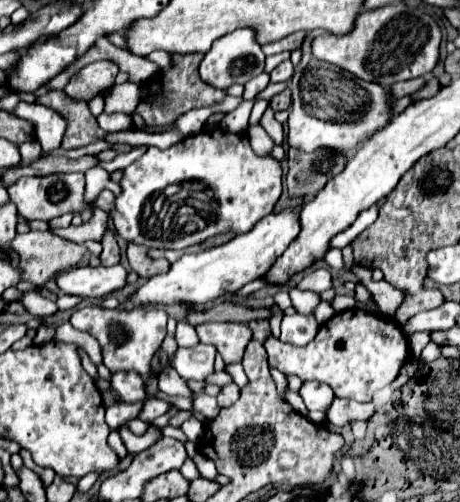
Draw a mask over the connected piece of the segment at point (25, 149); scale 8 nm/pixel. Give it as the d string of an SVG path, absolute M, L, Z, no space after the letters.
M34 141L24 143L24 145L20 145L20 155L22 155L22 161L16 167L26 167L26 165L30 165L30 163L40 159L42 147L38 147L38 143L34 143Z

